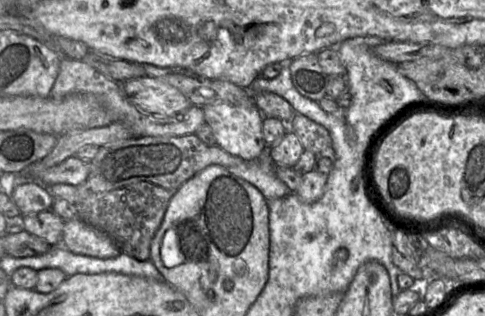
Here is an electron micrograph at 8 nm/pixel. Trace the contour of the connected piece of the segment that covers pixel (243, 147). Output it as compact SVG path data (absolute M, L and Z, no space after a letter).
M217 103L202 107L207 123L215 137L216 144L225 152L242 158L252 160L267 150L267 144L262 133L263 114L254 106L234 106L227 103Z

